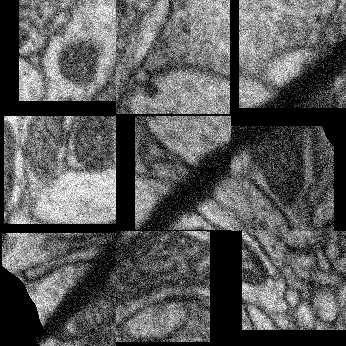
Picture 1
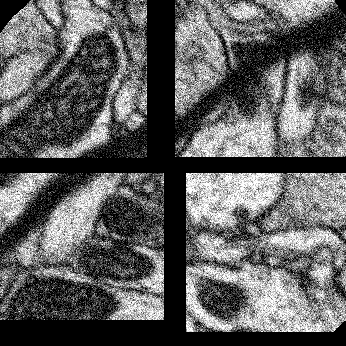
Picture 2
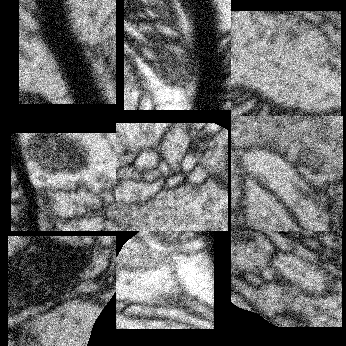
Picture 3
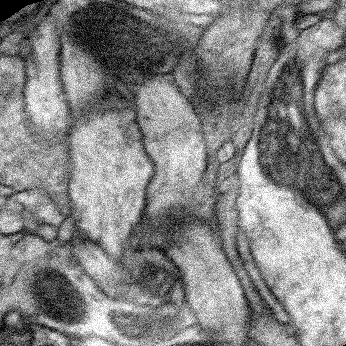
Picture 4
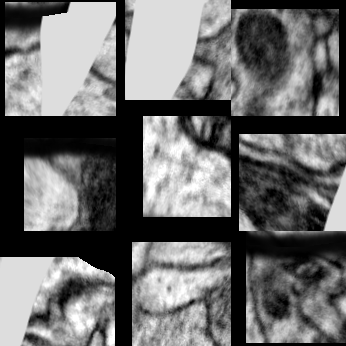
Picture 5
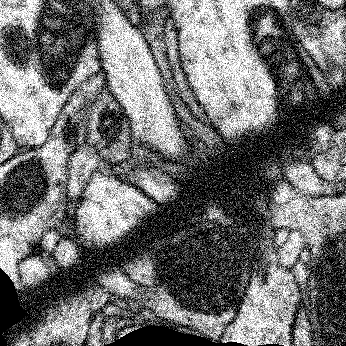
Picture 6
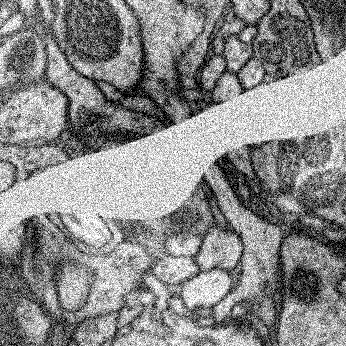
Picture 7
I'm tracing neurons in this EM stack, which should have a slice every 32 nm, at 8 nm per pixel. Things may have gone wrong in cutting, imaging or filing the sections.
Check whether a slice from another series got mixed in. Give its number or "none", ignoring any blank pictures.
7

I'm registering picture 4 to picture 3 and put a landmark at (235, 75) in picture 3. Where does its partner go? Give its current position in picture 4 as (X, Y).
(344, 274)

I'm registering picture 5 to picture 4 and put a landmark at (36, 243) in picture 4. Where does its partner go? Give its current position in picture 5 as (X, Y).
(307, 71)

